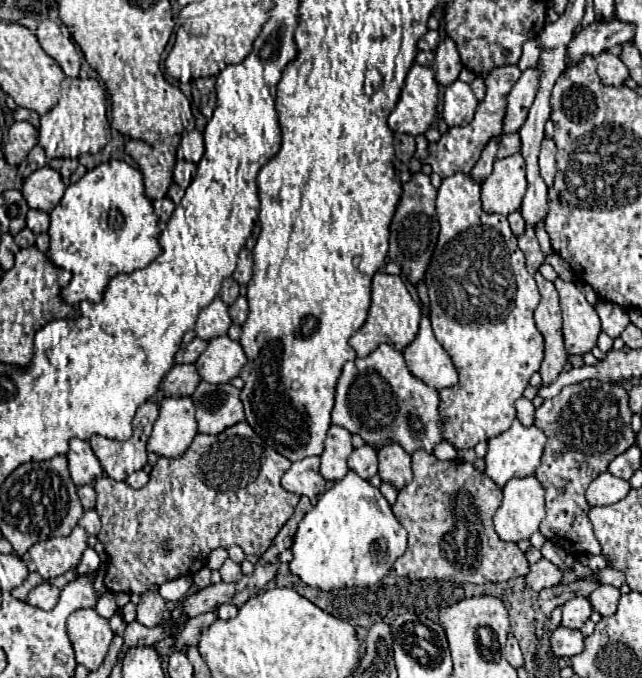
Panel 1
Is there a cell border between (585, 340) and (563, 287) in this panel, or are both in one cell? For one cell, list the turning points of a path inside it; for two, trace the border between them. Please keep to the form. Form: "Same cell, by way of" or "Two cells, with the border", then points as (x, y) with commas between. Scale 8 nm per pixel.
Same cell, by way of (572, 311)

